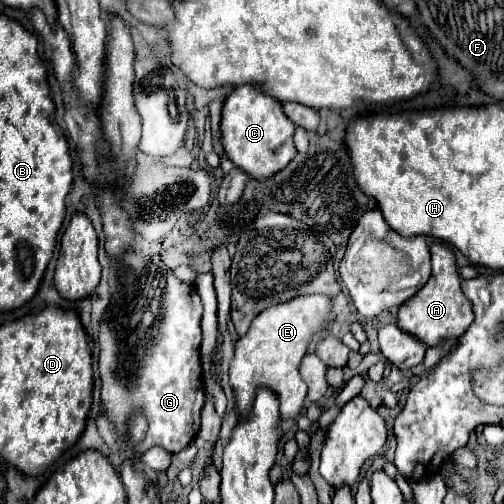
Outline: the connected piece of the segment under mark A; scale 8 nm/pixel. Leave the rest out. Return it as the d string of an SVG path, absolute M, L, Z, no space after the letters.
M433 244L431 266L433 270L431 270L429 282L413 298L409 298L409 302L405 302L399 308L399 316L397 316L397 326L407 334L419 338L427 346L435 346L443 338L457 340L473 322L471 302L461 290L461 274L459 274L453 250L443 244Z

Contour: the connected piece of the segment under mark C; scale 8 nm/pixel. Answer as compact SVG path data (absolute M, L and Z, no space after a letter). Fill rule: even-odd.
M241 84L233 88L225 100L221 116L223 148L231 162L253 178L269 178L291 162L291 158L297 154L293 146L293 130L295 124L285 118L281 102L269 98L269 94L265 94L265 90L261 90L257 84Z

